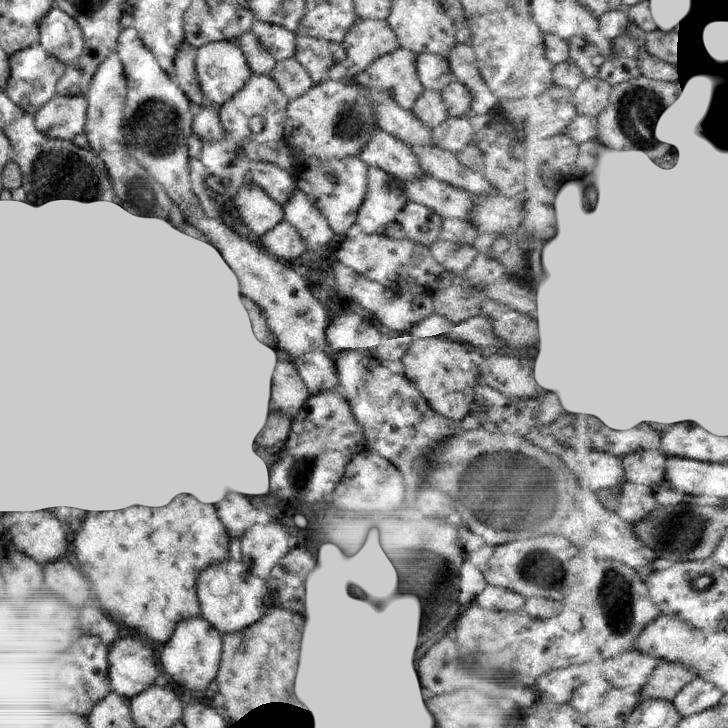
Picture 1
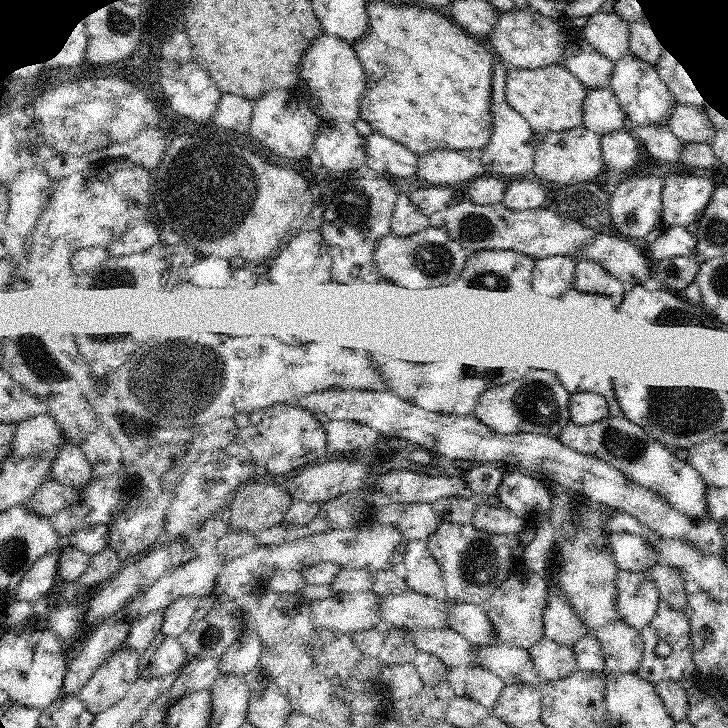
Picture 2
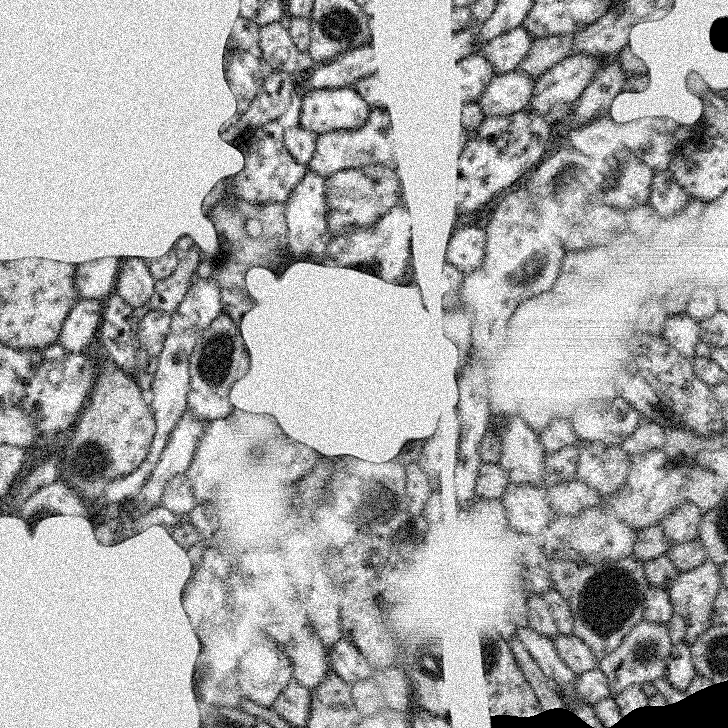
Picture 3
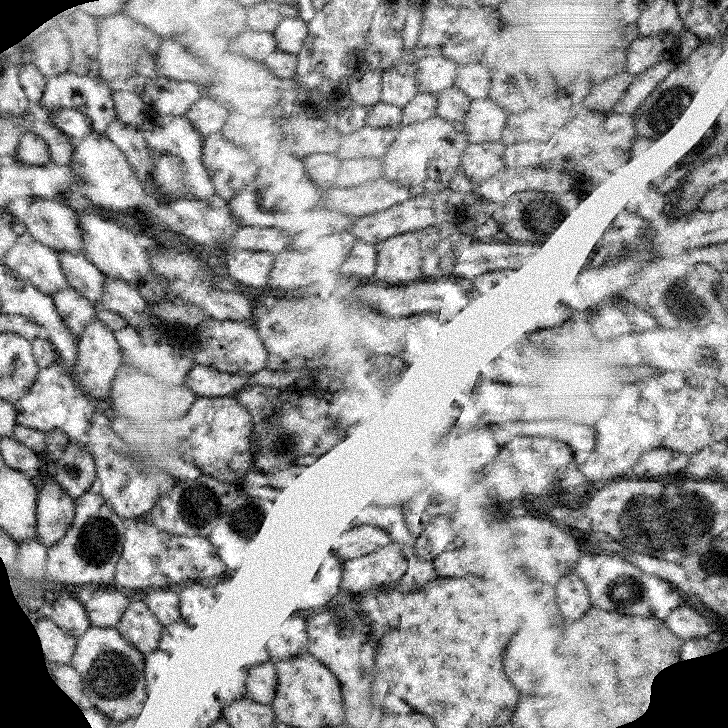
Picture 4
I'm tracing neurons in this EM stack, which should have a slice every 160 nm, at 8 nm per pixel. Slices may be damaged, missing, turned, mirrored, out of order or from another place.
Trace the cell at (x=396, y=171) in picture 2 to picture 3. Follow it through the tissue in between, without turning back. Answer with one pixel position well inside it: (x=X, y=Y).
(x=84, y=318)

